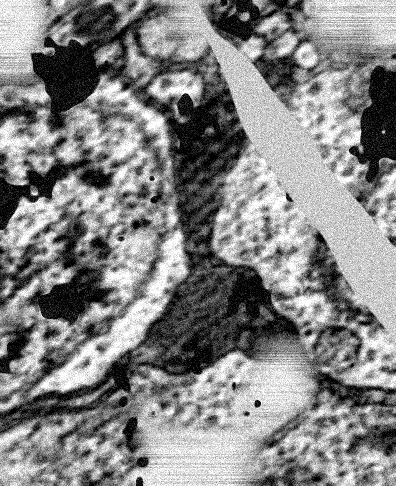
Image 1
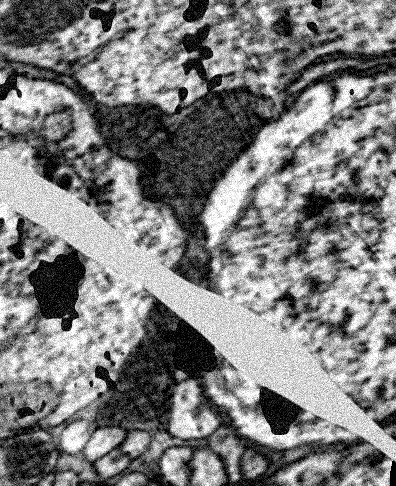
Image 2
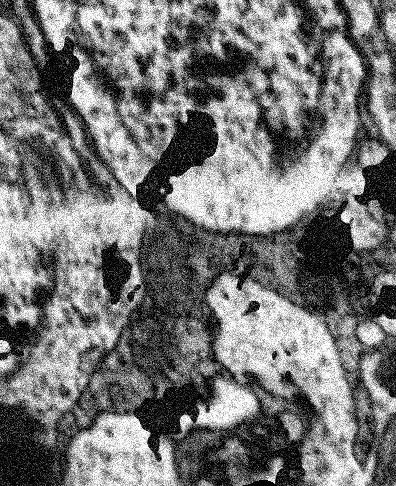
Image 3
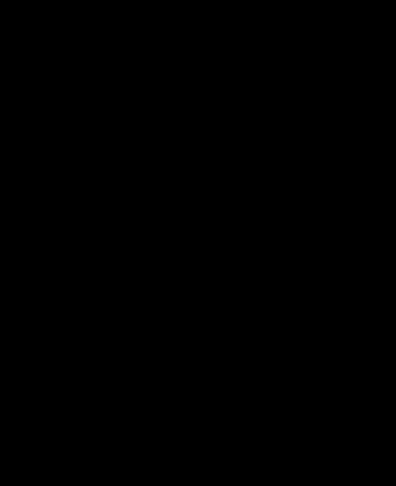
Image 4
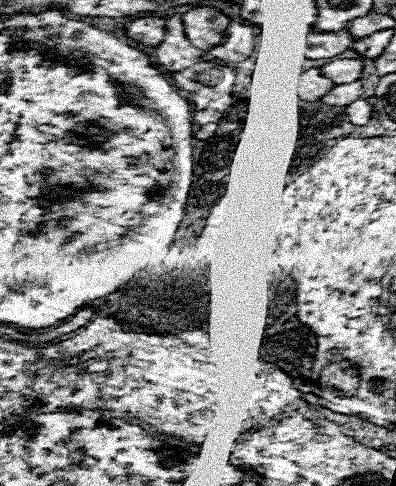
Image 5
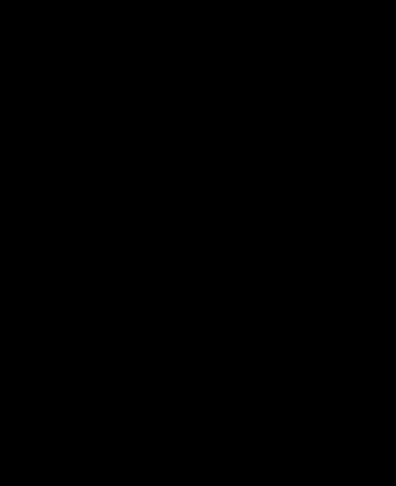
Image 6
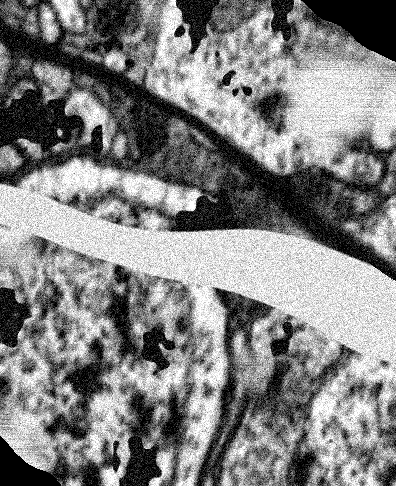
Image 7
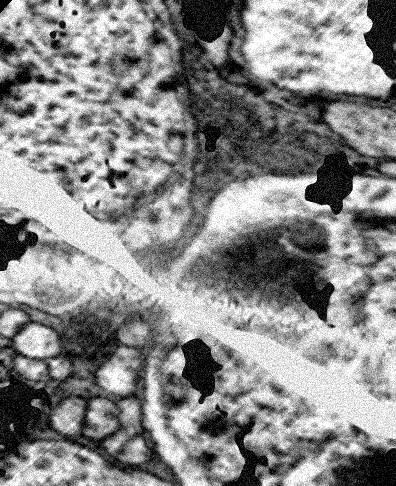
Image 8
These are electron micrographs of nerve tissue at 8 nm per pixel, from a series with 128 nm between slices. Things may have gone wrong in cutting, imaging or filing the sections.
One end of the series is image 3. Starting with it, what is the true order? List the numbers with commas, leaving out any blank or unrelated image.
3, 7, 5, 1, 2, 8

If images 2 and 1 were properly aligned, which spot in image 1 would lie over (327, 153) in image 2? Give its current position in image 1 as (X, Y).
(76, 330)

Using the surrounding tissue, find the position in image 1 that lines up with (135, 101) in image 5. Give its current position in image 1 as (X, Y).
(111, 129)

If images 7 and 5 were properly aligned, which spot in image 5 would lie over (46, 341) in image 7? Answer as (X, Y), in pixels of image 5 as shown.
(5, 127)

